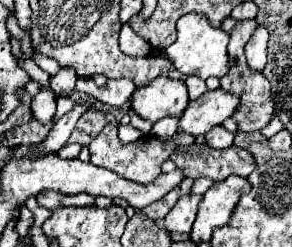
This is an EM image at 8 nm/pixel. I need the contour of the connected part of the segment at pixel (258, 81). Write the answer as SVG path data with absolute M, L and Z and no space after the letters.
M239 21L233 27L231 41L227 45L227 51L229 51L229 73L221 79L221 89L229 91L229 93L235 93L241 99L239 109L235 109L235 113L233 113L233 119L237 121L241 131L259 131L259 129L263 129L269 123L271 115L275 113L275 105L273 105L273 99L271 99L271 89L269 89L267 77L261 71L251 69L247 65L247 61L245 61L245 55L243 55L243 47L245 47L245 43L249 41L249 37L251 37L251 33L255 29L257 29L255 21Z

